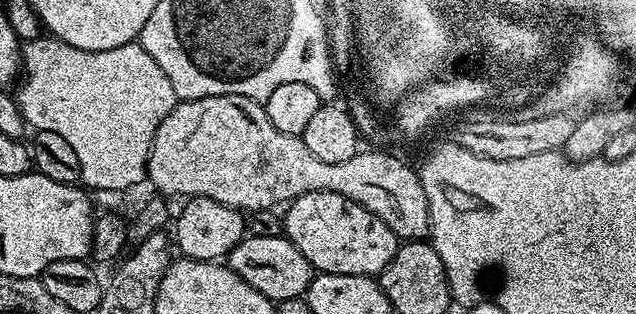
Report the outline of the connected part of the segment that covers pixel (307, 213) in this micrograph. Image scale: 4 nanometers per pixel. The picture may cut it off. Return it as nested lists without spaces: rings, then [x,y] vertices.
[[[309,192],[289,201],[284,212],[284,235],[308,258],[315,273],[377,277],[386,269],[400,243],[376,214],[335,192]]]

